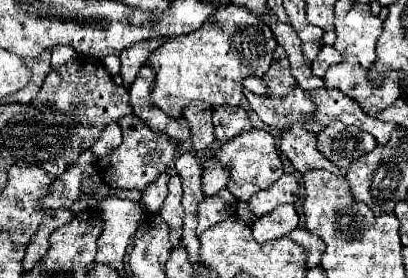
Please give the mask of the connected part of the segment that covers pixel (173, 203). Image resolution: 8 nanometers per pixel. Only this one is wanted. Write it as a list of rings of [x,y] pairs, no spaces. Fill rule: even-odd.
[[[179,174],[169,178],[169,194],[159,210],[159,216],[167,222],[171,230],[171,244],[181,244],[181,224],[183,224],[183,204],[181,204],[181,178]]]

